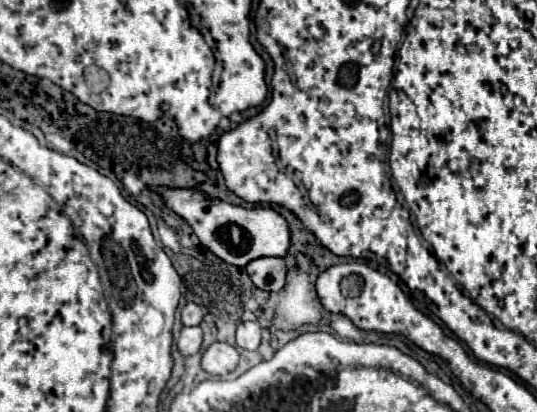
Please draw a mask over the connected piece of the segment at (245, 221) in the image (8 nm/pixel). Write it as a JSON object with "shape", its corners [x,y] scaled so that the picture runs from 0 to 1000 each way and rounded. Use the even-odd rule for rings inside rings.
{"shape":[[[294,459],[309,498],[331,517],[369,570],[372,590],[387,600],[413,633],[454,648],[480,624],[533,624],[540,604],[536,536],[507,502],[443,502],[410,483],[391,483],[365,459]]]}

